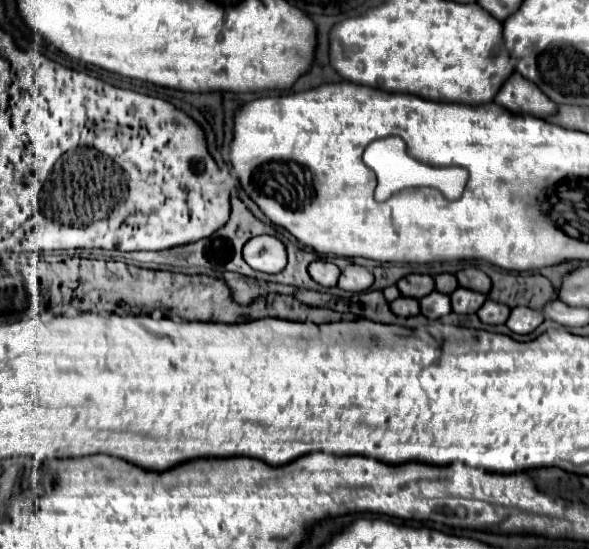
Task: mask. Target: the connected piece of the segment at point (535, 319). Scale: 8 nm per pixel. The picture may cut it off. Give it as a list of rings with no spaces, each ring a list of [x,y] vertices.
[[[515,307],[511,311],[511,317],[507,321],[507,327],[513,331],[513,333],[521,333],[521,335],[527,335],[531,331],[535,331],[541,323],[543,323],[543,313],[541,311],[535,311],[535,309],[529,309],[529,307]]]

